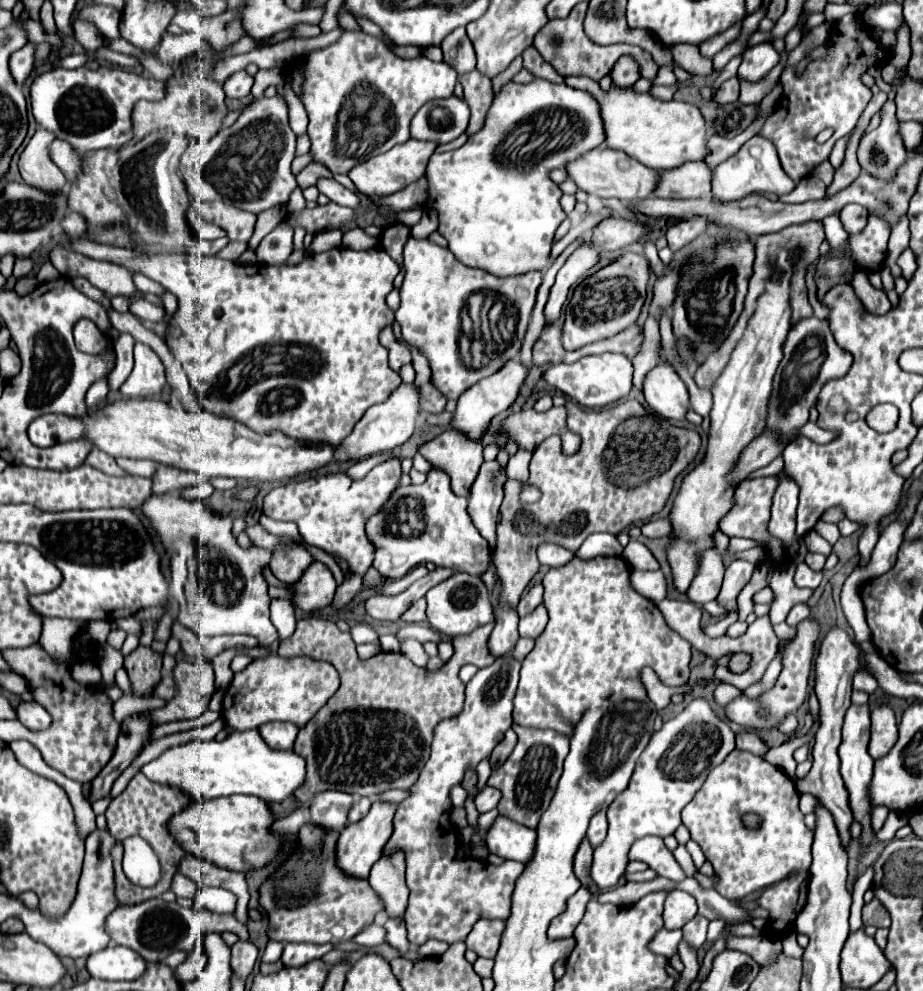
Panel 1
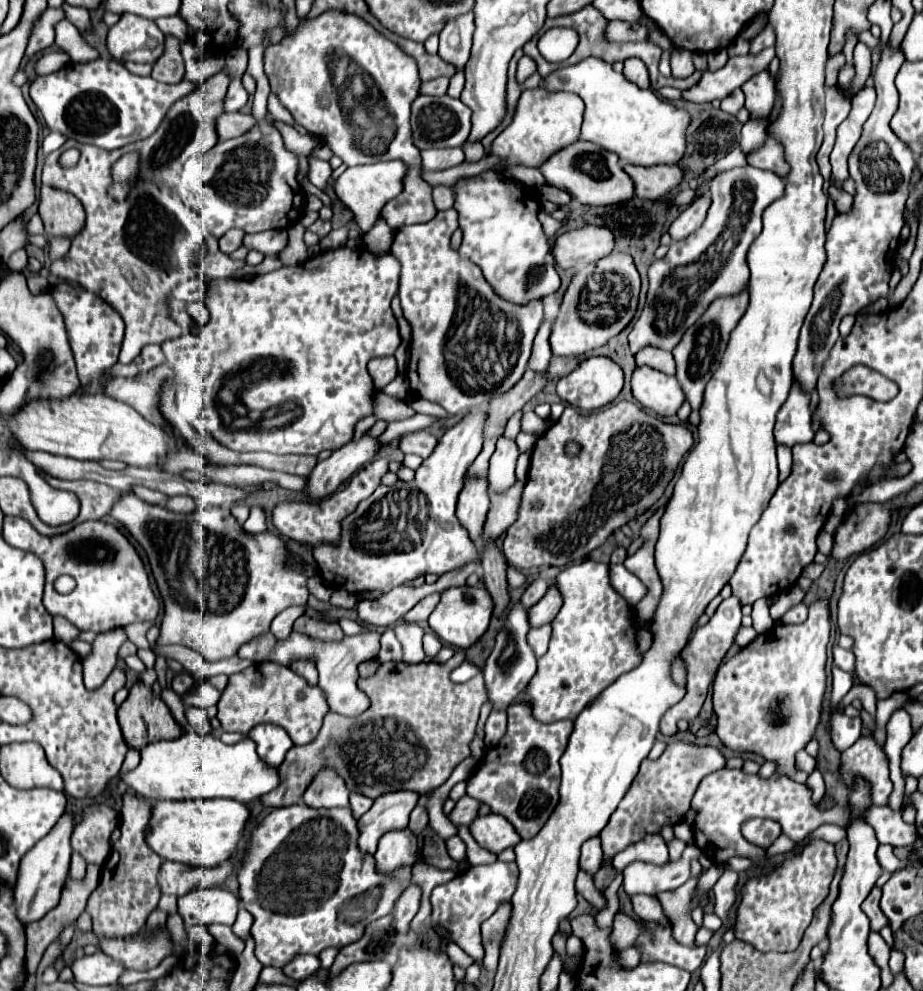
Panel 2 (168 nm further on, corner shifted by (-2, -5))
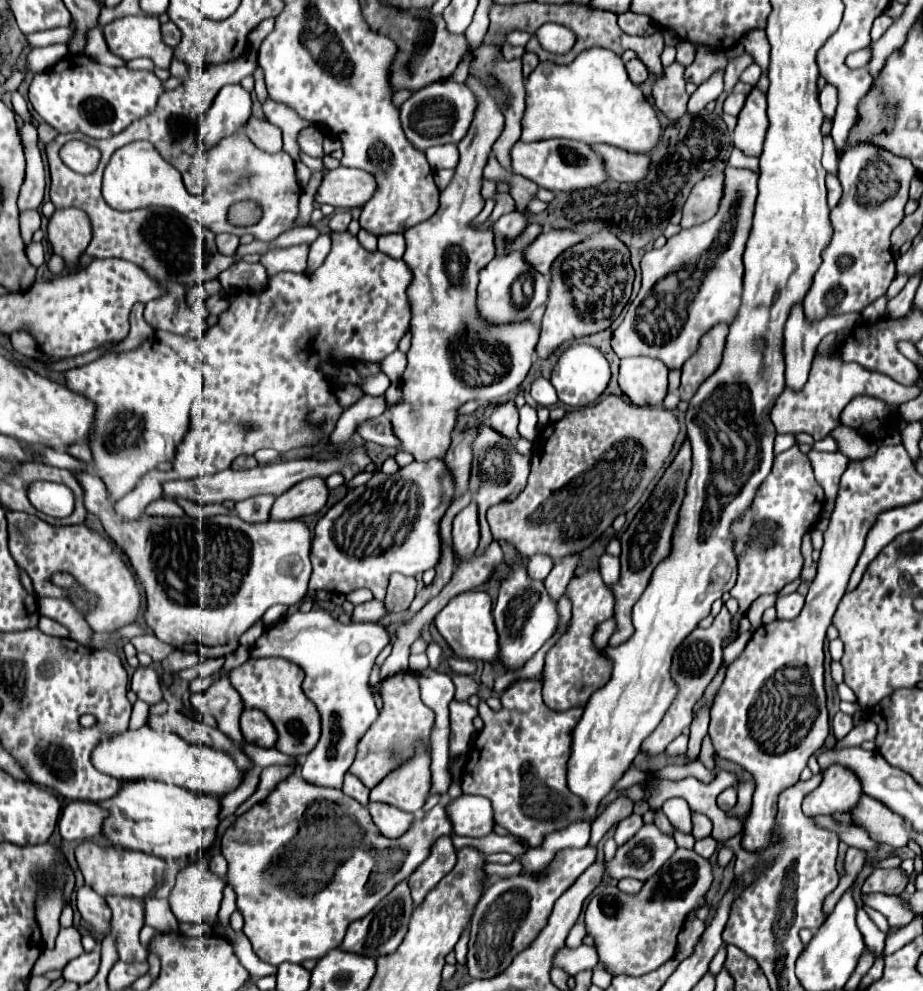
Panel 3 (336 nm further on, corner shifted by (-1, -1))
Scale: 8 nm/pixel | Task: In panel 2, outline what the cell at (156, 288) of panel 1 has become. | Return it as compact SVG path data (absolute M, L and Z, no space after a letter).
M196 277L196 279L190 279L190 281L184 281L180 283L174 291L172 291L172 297L176 299L182 299L182 301L202 301L206 293L206 281Z

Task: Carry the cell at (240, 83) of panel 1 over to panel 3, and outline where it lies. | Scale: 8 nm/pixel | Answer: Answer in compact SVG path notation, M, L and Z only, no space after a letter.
M225 85L209 107L209 113L205 113L205 121L201 121L201 141L205 141L205 149L227 135L233 135L249 117L249 91L241 85Z

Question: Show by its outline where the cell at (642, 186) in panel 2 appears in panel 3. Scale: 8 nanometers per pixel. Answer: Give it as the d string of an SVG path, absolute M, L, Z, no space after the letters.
M593 145L601 157L605 157L605 165L609 165L609 177L621 183L637 183L649 175L651 157L641 153L625 153L623 149L611 145Z

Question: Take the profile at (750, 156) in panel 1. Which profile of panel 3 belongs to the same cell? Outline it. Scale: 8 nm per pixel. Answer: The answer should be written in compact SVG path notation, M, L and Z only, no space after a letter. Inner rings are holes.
M727 167L723 171L723 177L725 177L723 197L721 197L717 215L701 225L681 229L677 235L667 239L667 243L661 249L653 249L653 251L645 253L645 257L641 259L641 271L643 271L641 293L639 293L637 301L633 301L629 305L629 309L627 309L629 313L625 315L623 323L615 329L613 339L611 339L611 347L619 357L645 355L645 357L663 361L667 367L681 369L683 361L687 361L689 355L693 355L693 349L697 349L697 341L701 339L701 333L705 333L707 329L711 329L713 325L717 325L721 321L731 323L735 319L739 303L741 303L743 251L745 251L745 243L747 243L751 223L753 223L759 171ZM705 253L713 255L713 261L707 265L705 277L701 279L699 291L697 291L695 299L691 301L691 305L687 307L687 313L673 315L675 317L675 319L671 319L673 329L671 327L663 329L663 325L659 321L653 325L655 329L651 329L651 321L643 319L639 309L641 309L643 301L647 299L647 295L651 293L651 289L655 287L655 283L659 279L663 279L667 273L679 271L687 263L697 263L701 259L701 255L705 255ZM641 321L645 321L645 325L649 325L649 327L641 327Z

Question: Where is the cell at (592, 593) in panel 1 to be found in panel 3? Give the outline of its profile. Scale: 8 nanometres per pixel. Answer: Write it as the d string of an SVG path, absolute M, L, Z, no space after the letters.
M589 569L583 575L573 575L567 585L567 597L573 605L573 617L569 621L567 631L559 637L559 641L547 651L545 667L543 667L543 701L553 711L567 711L573 707L583 707L591 693L601 689L613 671L613 661L597 649L593 641L593 633L599 623L613 617L615 597L613 591L603 583L597 569Z

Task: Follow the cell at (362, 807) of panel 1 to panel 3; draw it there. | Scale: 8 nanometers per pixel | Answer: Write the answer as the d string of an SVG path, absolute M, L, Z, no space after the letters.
M351 773L345 775L345 783L343 783L343 793L353 797L355 801L359 801L361 805L367 805L369 803L369 789L357 779L353 777Z

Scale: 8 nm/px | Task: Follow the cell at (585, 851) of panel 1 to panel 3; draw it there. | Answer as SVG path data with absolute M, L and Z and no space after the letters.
M677 849L661 873L645 881L641 893L631 897L627 893L597 893L585 909L585 925L595 937L599 961L613 975L645 975L655 971L663 961L675 957L677 935L687 913L703 903L705 893L713 881L711 863L695 851Z

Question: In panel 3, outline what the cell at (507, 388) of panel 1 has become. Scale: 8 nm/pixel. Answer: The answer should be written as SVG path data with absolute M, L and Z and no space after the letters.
M443 459L411 463L407 467L401 467L393 475L385 475L379 471L365 485L349 489L349 493L337 505L333 505L315 525L315 537L311 543L313 575L309 581L309 591L325 589L329 593L347 595L355 589L367 587L371 589L375 599L383 601L391 573L415 577L427 569L433 569L441 561L439 523L449 509L453 497L455 481Z

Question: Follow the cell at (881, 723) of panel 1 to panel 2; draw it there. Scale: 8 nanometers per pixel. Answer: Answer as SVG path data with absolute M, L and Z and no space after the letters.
M860 737L852 747L842 751L840 757L840 781L850 793L856 779L870 783L870 799L874 805L886 805L892 793L892 781L888 777L888 757L880 749L874 737Z

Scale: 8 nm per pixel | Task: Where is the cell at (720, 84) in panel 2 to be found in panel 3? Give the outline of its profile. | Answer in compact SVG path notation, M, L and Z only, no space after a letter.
M753 63L753 65L749 65L749 67L741 73L741 81L743 81L743 83L749 83L749 85L757 85L759 75L761 75L761 67L759 67L757 63Z

